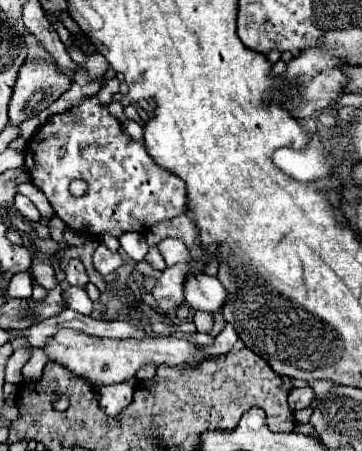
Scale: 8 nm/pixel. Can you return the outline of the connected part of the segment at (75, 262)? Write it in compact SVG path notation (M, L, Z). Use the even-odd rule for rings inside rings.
M71 259L69 261L69 265L65 269L65 275L67 275L67 281L71 285L77 285L77 287L83 287L85 289L87 283L89 283L87 271L85 271L85 267L83 267L83 263L79 259Z

